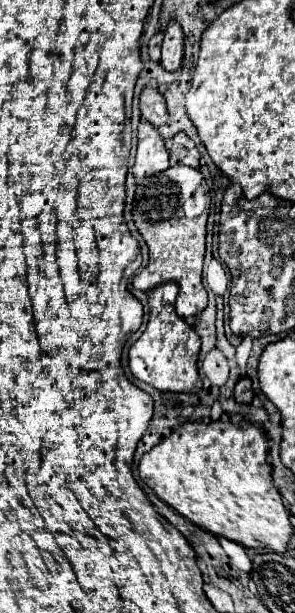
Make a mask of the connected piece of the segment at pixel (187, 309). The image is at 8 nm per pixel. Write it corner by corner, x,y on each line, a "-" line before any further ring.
173,165
163,173
141,179
133,203
133,219
147,241
149,263
133,277
133,287
141,291
151,291
155,285
165,281
179,283
177,315
191,317
207,307
207,291
201,281
205,237
207,237
207,217
211,207
209,187
203,175
187,165

